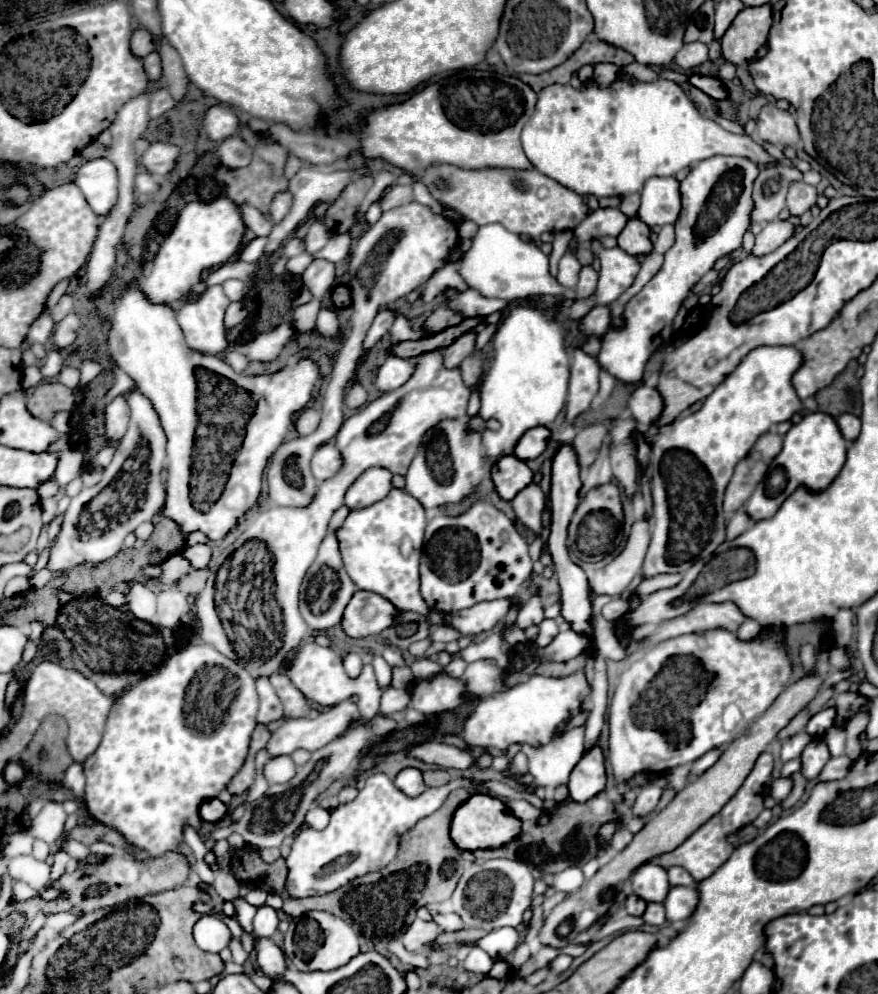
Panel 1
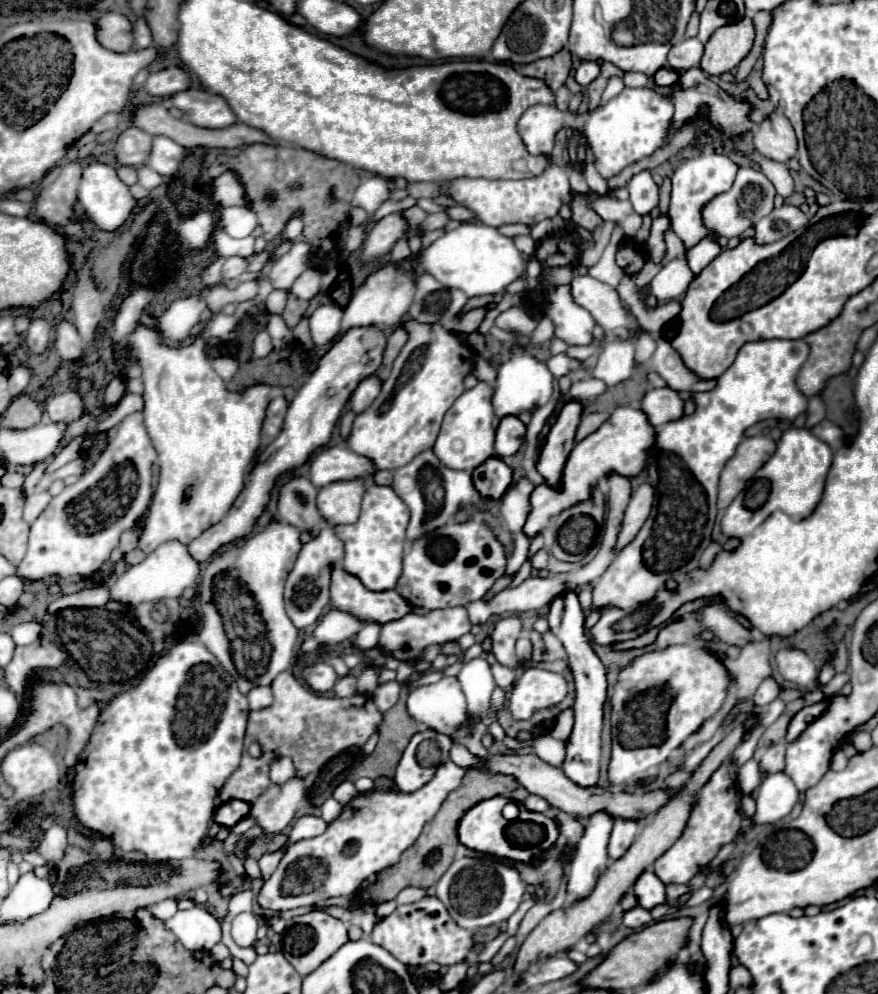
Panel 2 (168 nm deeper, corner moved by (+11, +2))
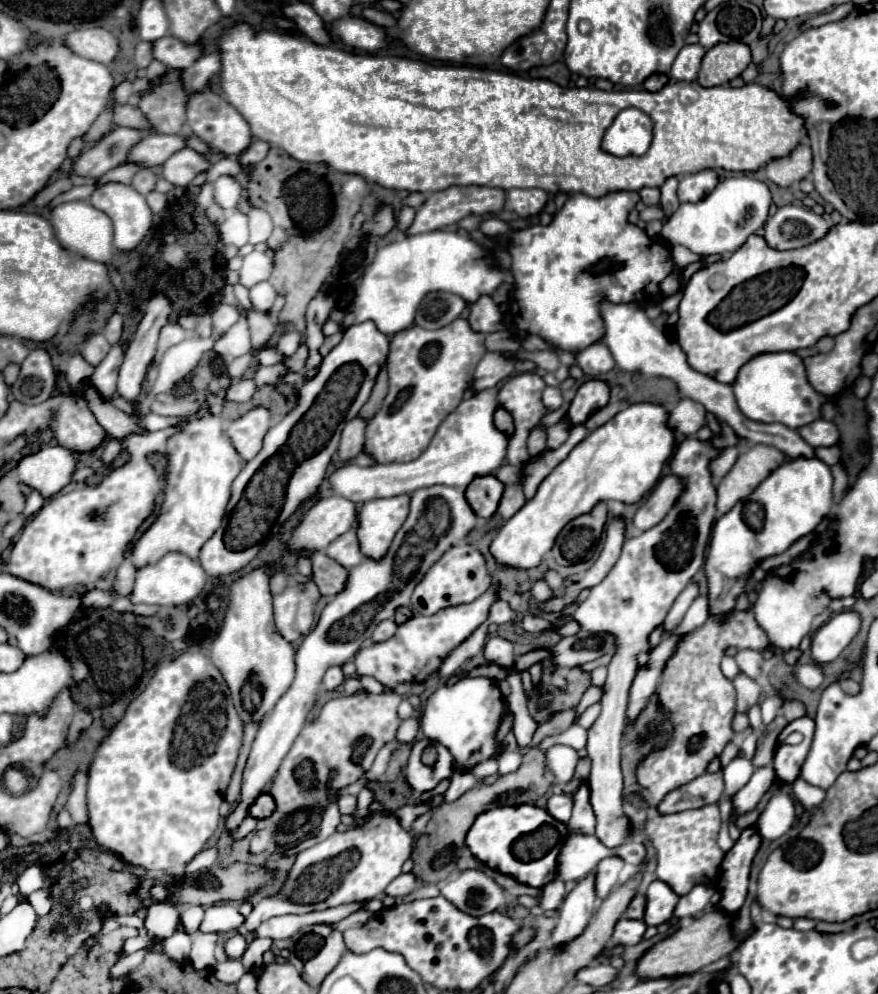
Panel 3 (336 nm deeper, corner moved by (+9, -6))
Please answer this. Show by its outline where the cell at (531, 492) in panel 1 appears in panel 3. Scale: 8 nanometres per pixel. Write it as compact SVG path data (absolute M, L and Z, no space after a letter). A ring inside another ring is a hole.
M492 585L480 599L464 605L454 605L454 607L444 607L438 613L430 617L412 617L408 623L398 625L398 631L394 637L382 643L374 643L372 647L364 647L356 653L354 665L358 675L370 675L376 681L380 681L386 689L396 689L400 683L424 683L426 677L434 675L438 667L442 665L444 657L456 649L464 639L472 635L476 627L480 627L488 611L494 603L494 593L498 591L498 585Z

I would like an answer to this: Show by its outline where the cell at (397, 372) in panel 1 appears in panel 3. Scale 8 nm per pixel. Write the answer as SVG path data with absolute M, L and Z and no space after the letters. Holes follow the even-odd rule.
M356 417L350 423L346 423L344 431L342 431L342 439L338 445L338 457L340 461L348 461L354 459L358 453L362 453L364 449L364 419Z

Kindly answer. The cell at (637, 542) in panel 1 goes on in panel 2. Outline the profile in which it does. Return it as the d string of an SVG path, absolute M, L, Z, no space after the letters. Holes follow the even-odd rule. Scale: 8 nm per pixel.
M642 483L634 493L632 493L632 499L626 507L626 513L624 513L624 521L622 521L622 529L618 533L618 541L616 541L616 547L614 551L620 553L628 543L632 543L632 539L638 535L638 531L642 529L644 521L648 519L650 515L650 507L652 507L652 501L654 501L654 489L648 485L648 483Z

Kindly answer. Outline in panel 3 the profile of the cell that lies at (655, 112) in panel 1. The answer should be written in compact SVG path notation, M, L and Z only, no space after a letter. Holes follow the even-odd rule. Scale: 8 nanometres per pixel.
M624 109L608 127L602 147L604 151L624 155L644 155L652 141L652 121L640 109Z

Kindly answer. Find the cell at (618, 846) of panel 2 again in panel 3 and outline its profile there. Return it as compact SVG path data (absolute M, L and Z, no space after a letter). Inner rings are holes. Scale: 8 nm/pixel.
M602 859L594 871L594 887L596 887L596 897L602 901L610 895L610 891L618 885L618 875L624 867L622 859Z

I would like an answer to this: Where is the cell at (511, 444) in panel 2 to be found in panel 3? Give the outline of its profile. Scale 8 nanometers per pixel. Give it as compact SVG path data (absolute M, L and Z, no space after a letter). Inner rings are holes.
M498 407L498 409L494 411L494 425L496 425L500 431L508 433L508 437L512 437L512 433L514 433L512 415L510 415L510 413L508 413L504 407Z

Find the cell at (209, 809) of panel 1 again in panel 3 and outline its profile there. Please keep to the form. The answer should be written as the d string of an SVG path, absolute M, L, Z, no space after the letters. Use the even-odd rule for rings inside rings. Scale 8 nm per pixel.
M262 793L262 795L252 803L250 815L256 817L256 819L266 819L266 817L272 815L274 807L276 807L276 805L274 805L274 797L272 797L270 793Z

